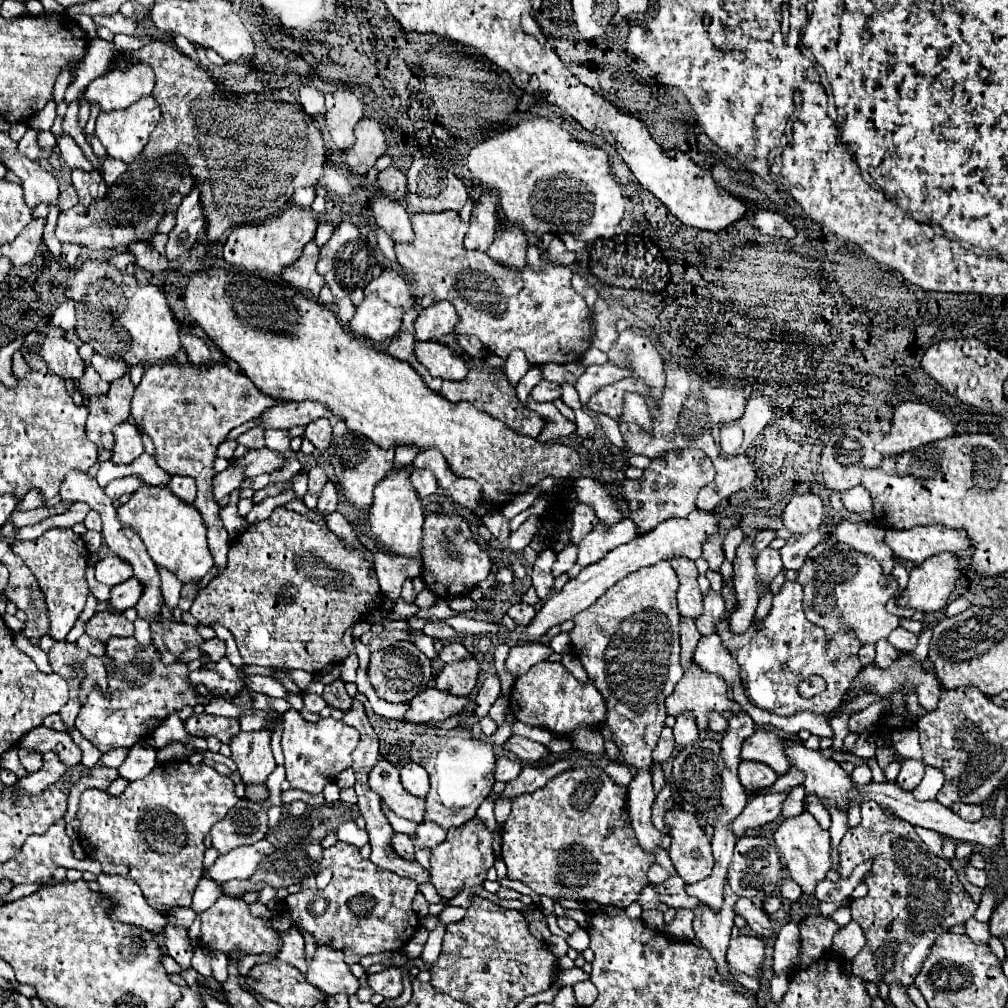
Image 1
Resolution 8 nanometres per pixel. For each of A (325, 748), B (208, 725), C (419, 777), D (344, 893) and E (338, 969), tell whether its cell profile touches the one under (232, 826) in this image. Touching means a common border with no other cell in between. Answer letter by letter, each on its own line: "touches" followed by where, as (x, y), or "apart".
A: apart
B: apart
C: apart
D: apart
E: apart

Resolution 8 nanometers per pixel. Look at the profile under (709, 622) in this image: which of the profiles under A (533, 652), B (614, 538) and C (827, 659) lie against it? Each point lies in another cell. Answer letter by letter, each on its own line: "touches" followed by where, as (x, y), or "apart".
A: apart
B: apart
C: touches (720, 622)

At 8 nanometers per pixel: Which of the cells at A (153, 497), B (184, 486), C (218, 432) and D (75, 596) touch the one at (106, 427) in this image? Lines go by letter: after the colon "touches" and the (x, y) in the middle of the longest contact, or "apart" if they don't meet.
A: apart
B: apart
C: touches (130, 401)
D: apart

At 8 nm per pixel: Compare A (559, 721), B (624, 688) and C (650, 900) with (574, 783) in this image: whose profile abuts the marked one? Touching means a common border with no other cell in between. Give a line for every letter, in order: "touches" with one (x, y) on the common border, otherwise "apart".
A: apart
B: touches (633, 829)
C: touches (641, 891)

